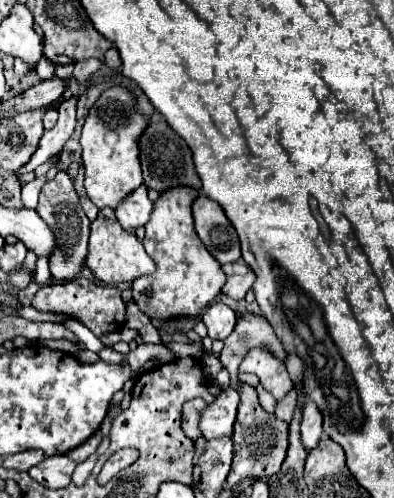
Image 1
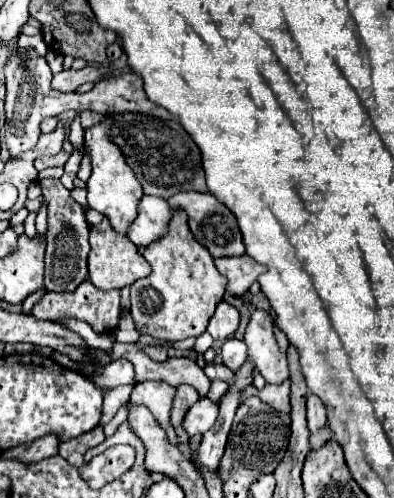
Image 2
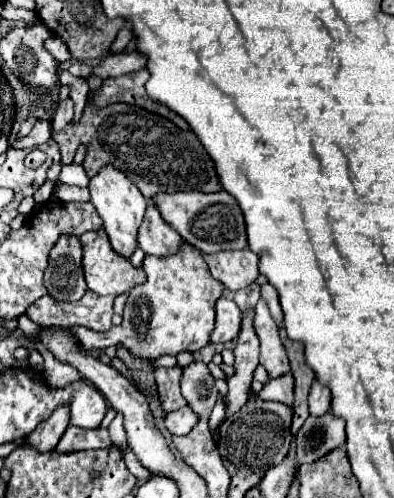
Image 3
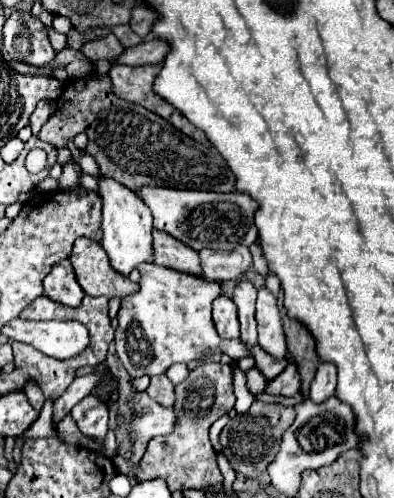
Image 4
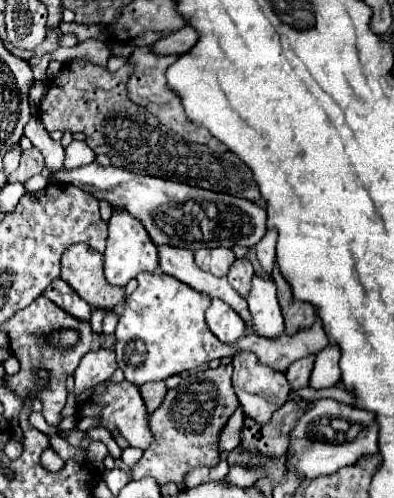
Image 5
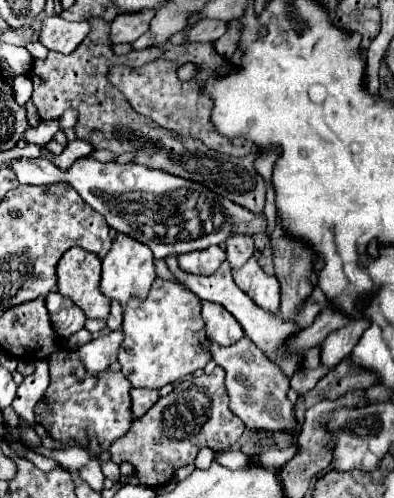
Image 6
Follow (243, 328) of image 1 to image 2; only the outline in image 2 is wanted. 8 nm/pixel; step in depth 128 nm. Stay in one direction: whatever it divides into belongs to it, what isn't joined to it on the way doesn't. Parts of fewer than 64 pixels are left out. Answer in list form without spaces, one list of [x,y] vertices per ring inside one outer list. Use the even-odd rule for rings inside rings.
[[[228,338],[222,346],[220,356],[222,356],[224,366],[228,366],[232,372],[238,372],[238,368],[244,364],[244,360],[247,358],[247,346],[244,344],[244,340]]]

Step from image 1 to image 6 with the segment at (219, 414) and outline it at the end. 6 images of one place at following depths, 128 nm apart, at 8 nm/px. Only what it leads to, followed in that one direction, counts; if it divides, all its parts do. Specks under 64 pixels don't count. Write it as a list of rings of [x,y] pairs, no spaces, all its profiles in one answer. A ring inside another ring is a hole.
[[[70,350],[52,356],[50,376],[52,384],[44,394],[44,400],[36,404],[36,422],[46,426],[54,440],[60,444],[74,440],[78,448],[84,448],[90,454],[98,456],[112,444],[112,440],[122,438],[130,430],[130,424],[134,420],[130,398],[132,384],[128,384],[122,374],[110,370],[100,376],[88,376],[76,356],[76,350]]]

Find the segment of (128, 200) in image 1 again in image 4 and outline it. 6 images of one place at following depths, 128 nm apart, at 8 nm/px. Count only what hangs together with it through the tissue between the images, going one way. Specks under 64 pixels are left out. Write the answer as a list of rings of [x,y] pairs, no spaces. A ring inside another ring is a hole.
[[[154,228],[152,232],[152,248],[154,248],[154,262],[166,268],[174,268],[188,274],[202,274],[198,252],[176,240],[174,236],[168,236],[168,232],[160,232]]]

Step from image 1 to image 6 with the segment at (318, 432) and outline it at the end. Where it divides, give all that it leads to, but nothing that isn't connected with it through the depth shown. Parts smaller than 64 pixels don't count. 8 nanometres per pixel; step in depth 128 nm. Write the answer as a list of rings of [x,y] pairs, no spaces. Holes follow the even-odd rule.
[[[350,320],[344,328],[332,332],[332,336],[328,336],[328,340],[324,340],[324,344],[322,344],[320,362],[326,368],[338,366],[340,360],[344,360],[352,352],[352,348],[360,340],[364,328],[368,328],[366,322],[354,322],[354,320]]]

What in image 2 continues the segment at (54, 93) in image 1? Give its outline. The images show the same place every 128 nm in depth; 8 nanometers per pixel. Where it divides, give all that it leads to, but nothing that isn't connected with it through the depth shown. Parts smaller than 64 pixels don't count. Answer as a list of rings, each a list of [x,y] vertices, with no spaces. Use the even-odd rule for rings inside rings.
[[[84,68],[84,70],[64,70],[54,74],[52,80],[52,88],[58,92],[74,92],[78,86],[86,84],[86,82],[96,82],[98,78],[106,76],[106,68]]]

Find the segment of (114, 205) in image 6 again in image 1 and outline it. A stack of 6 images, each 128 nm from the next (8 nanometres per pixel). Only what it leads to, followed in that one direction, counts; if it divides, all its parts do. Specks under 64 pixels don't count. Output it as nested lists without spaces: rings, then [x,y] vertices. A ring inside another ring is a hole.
[[[200,194],[194,204],[194,222],[196,222],[196,232],[208,252],[220,262],[236,262],[240,258],[240,242],[236,236],[236,230],[232,228],[230,220],[224,216],[222,208],[208,200],[204,194]]]

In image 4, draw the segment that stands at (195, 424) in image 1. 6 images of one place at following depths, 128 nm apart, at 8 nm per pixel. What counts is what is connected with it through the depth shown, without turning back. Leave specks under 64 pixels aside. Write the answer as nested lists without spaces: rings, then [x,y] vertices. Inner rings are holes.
[[[160,374],[160,376],[152,376],[152,382],[148,386],[148,396],[152,400],[156,400],[158,404],[162,406],[174,406],[174,400],[176,400],[176,394],[174,394],[174,384],[168,380],[166,374]]]

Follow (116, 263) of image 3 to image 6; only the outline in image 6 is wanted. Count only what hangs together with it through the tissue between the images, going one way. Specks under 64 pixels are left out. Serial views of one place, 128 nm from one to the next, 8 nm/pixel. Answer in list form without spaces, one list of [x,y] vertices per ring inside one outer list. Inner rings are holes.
[[[70,248],[58,262],[58,290],[70,296],[88,318],[108,318],[110,298],[100,290],[100,258],[82,248]]]

